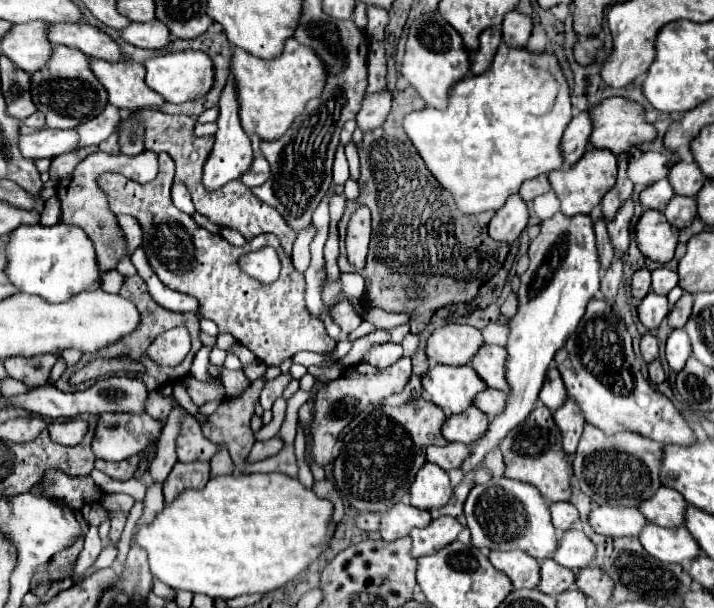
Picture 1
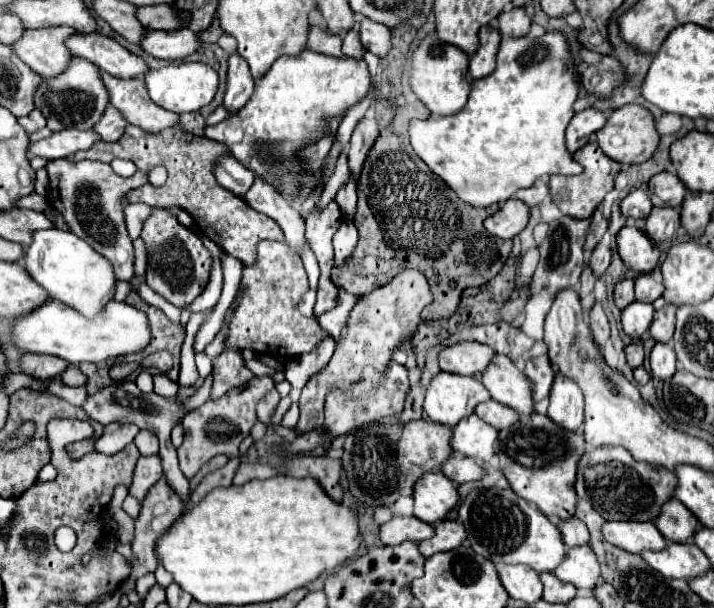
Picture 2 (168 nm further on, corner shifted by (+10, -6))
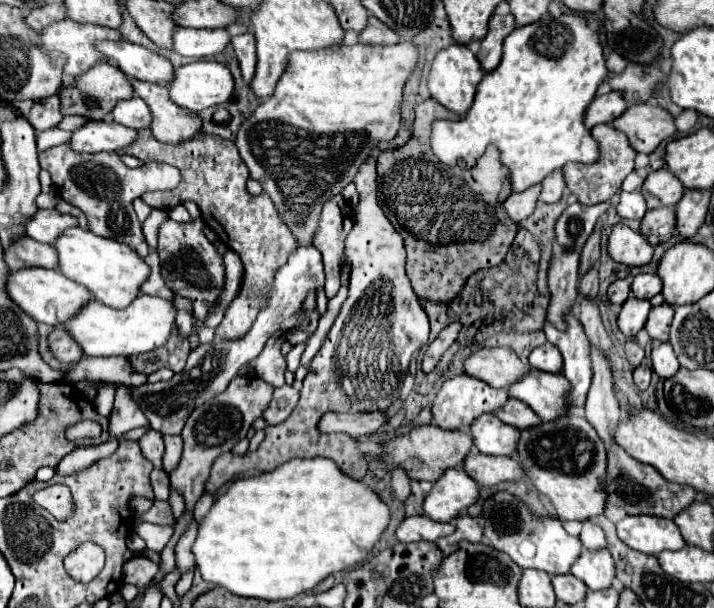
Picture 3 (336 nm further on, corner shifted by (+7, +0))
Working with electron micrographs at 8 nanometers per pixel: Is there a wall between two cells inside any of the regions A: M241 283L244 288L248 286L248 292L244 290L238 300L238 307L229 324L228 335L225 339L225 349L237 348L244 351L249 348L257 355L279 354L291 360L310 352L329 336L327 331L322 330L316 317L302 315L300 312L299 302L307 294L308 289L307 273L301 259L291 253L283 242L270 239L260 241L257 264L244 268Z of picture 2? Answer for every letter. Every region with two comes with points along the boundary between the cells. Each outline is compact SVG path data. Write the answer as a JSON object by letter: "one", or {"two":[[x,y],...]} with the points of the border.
{"A":"one"}

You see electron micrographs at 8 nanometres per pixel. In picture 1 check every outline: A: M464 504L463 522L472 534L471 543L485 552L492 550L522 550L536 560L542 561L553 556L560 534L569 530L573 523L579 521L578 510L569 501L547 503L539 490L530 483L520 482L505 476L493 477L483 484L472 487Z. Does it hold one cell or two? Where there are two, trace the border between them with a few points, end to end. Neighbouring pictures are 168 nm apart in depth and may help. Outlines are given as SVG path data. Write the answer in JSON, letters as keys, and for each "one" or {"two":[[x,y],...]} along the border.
{"A":{"two":[[549,503],[550,522],[559,534]]}}

